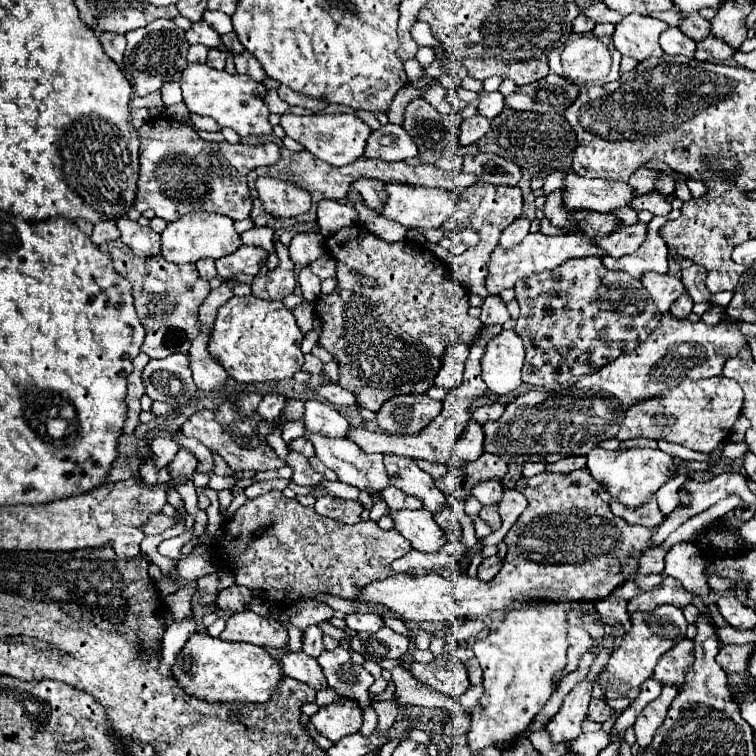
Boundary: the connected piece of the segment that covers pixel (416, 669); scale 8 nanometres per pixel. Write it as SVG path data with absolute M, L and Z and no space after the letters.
M435 655L431 663L411 663L411 673L453 699L459 699L471 687L465 665L455 655Z

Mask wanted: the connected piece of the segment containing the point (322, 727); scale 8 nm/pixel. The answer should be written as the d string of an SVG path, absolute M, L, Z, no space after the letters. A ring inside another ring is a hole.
M339 699L333 705L321 707L315 715L309 717L309 721L321 735L329 737L331 741L339 741L341 737L357 733L361 729L363 711L357 701Z

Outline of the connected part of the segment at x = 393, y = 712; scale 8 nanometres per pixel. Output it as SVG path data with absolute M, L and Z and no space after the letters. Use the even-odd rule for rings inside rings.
M395 699L389 701L371 701L371 707L375 709L377 717L379 717L379 733L385 733L397 719L399 713L399 705Z

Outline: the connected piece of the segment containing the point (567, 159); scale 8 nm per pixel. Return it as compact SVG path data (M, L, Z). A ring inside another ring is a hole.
M505 107L495 119L491 119L491 131L477 143L479 151L489 151L509 159L531 177L549 175L549 171L569 171L573 163L573 151L577 147L577 133L565 121L563 115L537 115L517 113Z

